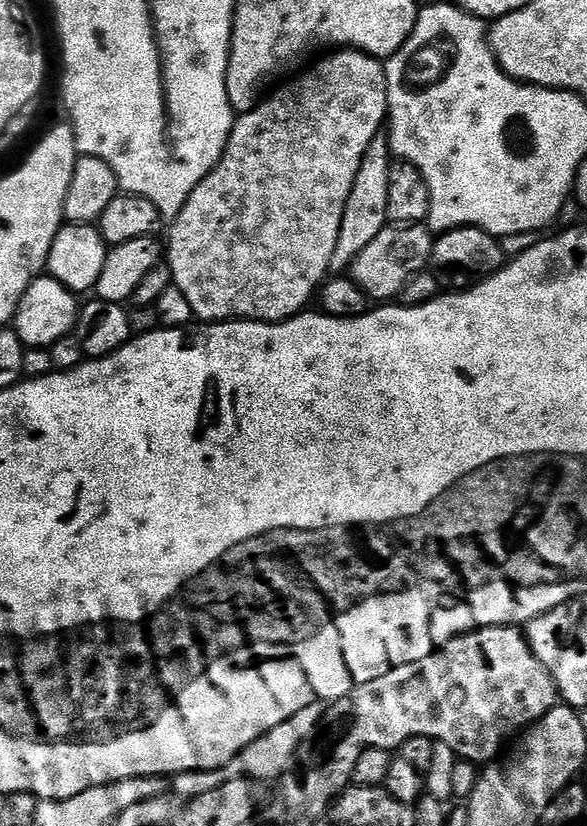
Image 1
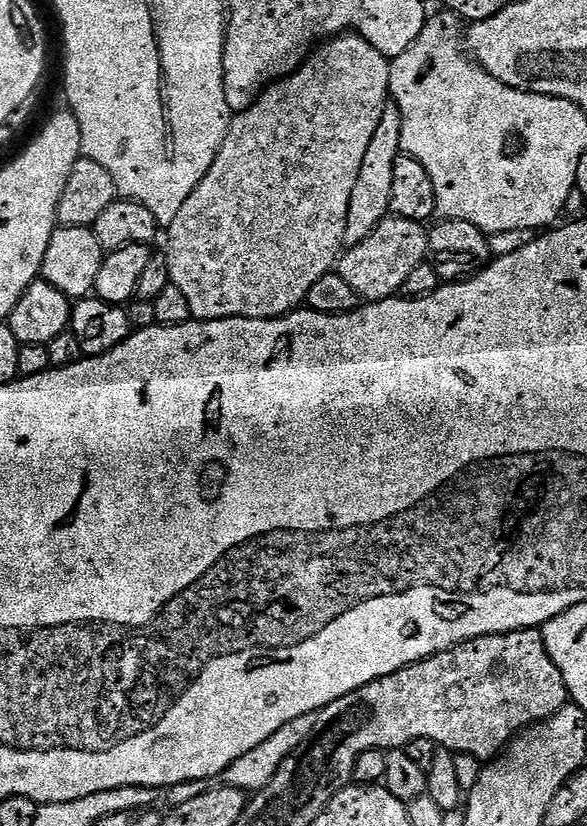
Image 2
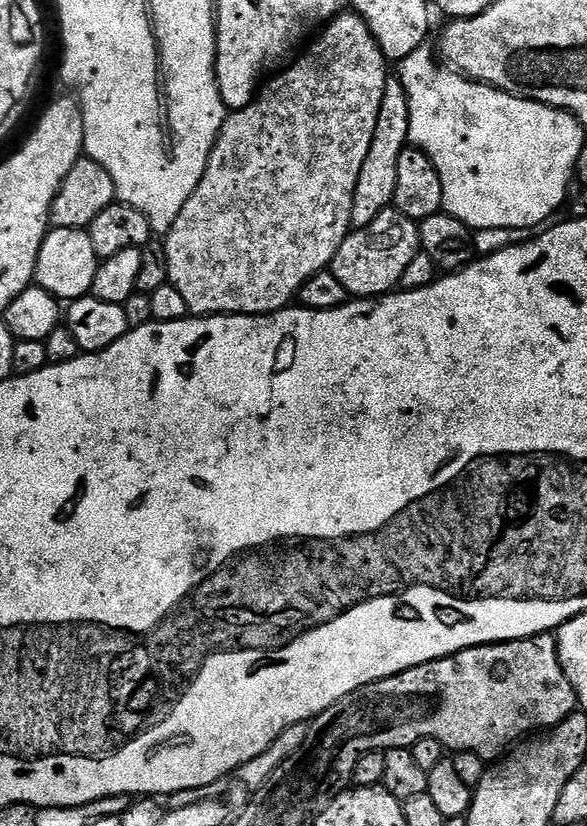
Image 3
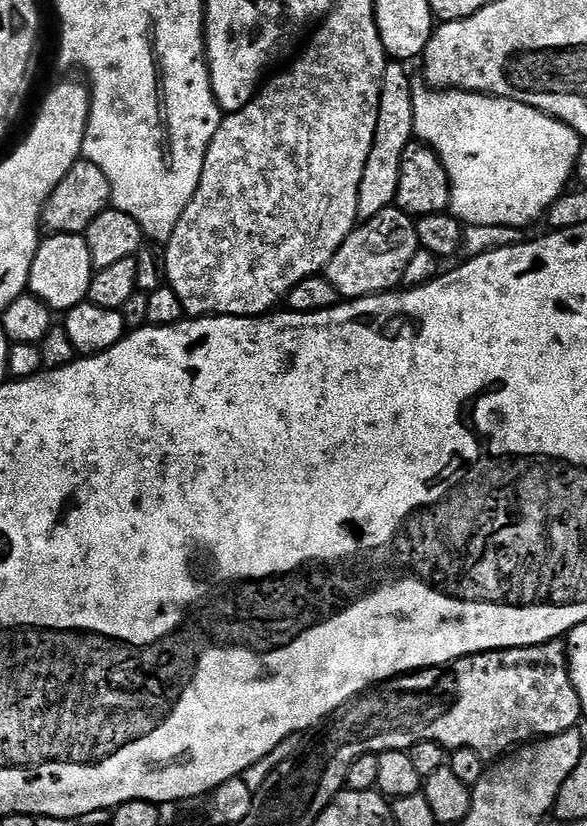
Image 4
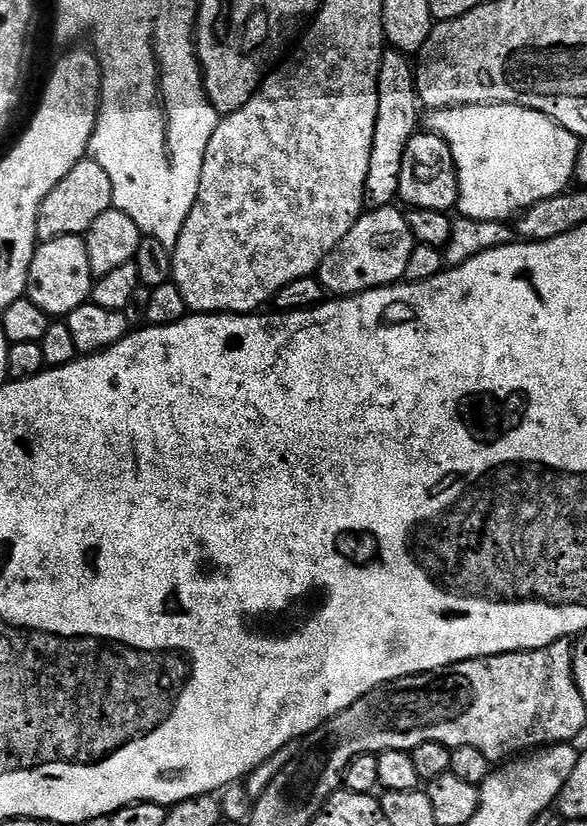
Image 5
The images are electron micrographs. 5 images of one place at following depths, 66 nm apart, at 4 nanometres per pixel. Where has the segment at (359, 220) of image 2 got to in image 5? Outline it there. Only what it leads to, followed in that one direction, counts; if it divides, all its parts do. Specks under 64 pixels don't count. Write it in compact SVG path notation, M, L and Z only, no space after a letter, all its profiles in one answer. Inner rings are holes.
M399 50L385 51L378 70L378 122L374 126L374 146L370 150L370 170L366 170L364 191L365 201L372 208L387 208L397 203L402 178L402 154L406 154L406 142L416 135L419 120L421 123L422 105L416 92L413 61Z

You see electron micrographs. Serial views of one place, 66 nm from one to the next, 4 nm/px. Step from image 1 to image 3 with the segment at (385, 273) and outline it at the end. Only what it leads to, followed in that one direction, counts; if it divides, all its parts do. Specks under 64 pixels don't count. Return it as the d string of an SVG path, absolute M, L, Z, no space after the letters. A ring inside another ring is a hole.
M394 206L388 208L368 228L357 228L338 246L330 270L342 286L346 286L349 297L379 298L400 288L400 279L406 266L421 252L420 225L417 221L406 218Z

